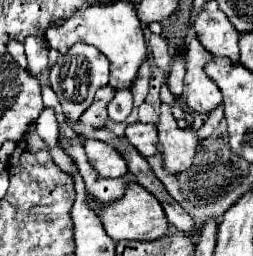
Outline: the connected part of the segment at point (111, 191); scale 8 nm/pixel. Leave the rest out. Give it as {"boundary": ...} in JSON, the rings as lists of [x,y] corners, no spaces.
{"boundary":[[[60,140],[62,148],[66,150],[66,154],[70,154],[70,158],[76,162],[78,166],[78,172],[80,176],[84,178],[84,184],[86,184],[86,192],[88,196],[92,196],[94,202],[102,204],[102,206],[108,206],[110,202],[116,202],[118,198],[124,196],[124,192],[128,190],[128,186],[132,182],[136,182],[134,174],[124,174],[120,178],[114,178],[114,180],[104,180],[104,178],[98,178],[98,174],[94,172],[94,168],[88,164],[86,160],[86,154],[82,150],[82,146],[78,146],[78,140],[66,144],[64,140]]]}

